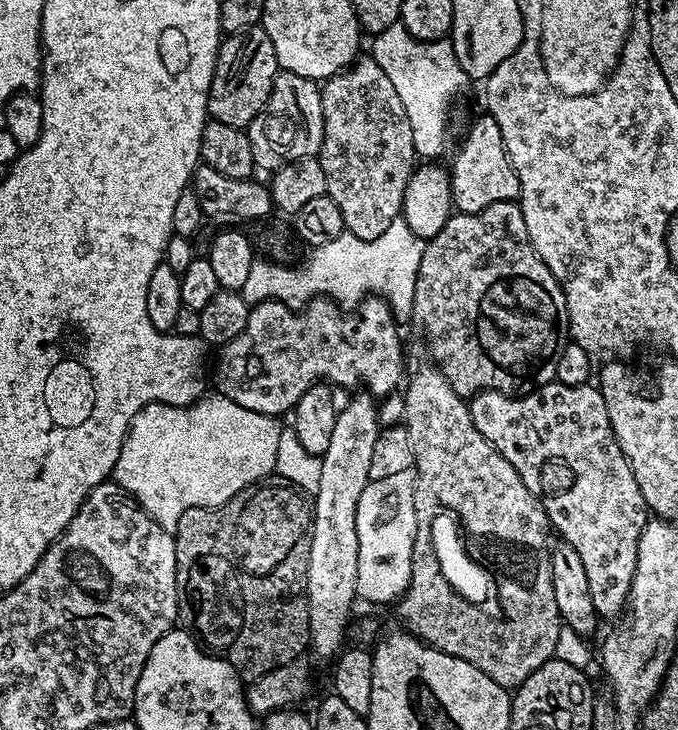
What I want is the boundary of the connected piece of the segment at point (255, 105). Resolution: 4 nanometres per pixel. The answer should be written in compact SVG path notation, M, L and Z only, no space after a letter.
M263 26L242 30L221 43L216 69L208 91L208 114L226 126L247 129L250 121L267 109L270 90L278 71L274 42Z

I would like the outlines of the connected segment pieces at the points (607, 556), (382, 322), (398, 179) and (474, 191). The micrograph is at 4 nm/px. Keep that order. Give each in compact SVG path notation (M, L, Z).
M553 382L519 396L507 396L501 392L477 392L471 397L468 409L474 418L474 426L478 426L482 438L486 438L486 442L495 446L498 454L502 454L502 458L506 458L506 462L514 466L514 470L518 470L518 478L526 482L526 490L530 490L530 494L540 499L540 504L548 515L549 525L555 531L556 528L560 531L559 539L565 544L574 546L574 550L578 550L578 558L582 558L582 567L586 569L586 579L590 582L590 598L594 598L597 617L616 616L620 611L623 613L631 594L631 584L634 582L639 538L642 537L643 528L648 524L650 513L642 498L642 490L638 490L638 482L634 482L634 470L630 470L630 462L626 462L626 454L622 454L622 446L618 446L616 435L610 426L610 414L606 414L606 398L602 398L599 387L591 383L568 386Z
M372 294L355 305L349 316L343 316L335 300L317 298L297 310L277 300L262 300L253 303L248 310L246 330L238 334L229 344L219 349L220 357L214 360L214 388L219 395L246 406L258 414L277 418L291 413L298 398L310 390L318 378L323 378L329 385L340 388L356 388L365 384L373 397L388 396L399 389L406 372L406 352L400 349L398 321L392 315L387 300Z
M368 54L361 55L343 72L323 81L320 97L324 137L318 159L326 178L326 195L336 203L338 210L342 210L342 222L347 232L363 240L378 238L378 234L386 234L390 224L401 215L408 179L418 164L406 109L382 66Z
M481 114L469 126L468 133L452 160L450 179L452 202L457 213L481 212L486 210L486 206L494 206L494 202L519 201L518 174L514 174L514 166L502 142L502 130L498 130L498 122L494 122L492 116Z

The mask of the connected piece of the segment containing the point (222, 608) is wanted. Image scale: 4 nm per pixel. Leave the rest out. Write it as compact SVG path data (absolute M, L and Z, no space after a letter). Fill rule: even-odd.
M273 474L246 486L234 498L216 508L191 508L178 522L174 529L176 542L176 597L178 598L178 620L185 629L191 630L215 655L219 656L235 670L236 675L251 682L270 674L280 666L286 666L292 660L299 660L309 647L308 631L308 563L310 562L310 542L312 541L312 509L313 501L309 493L294 482Z

